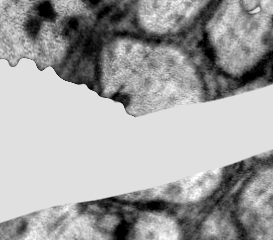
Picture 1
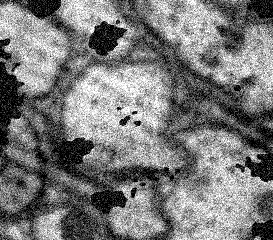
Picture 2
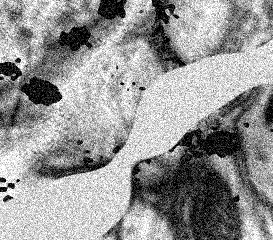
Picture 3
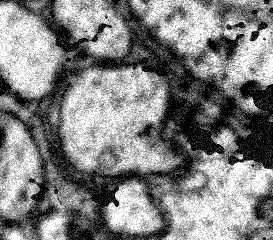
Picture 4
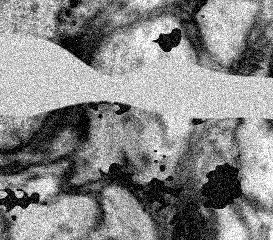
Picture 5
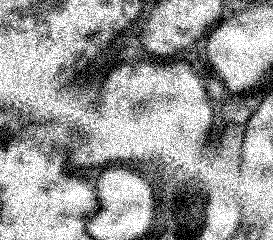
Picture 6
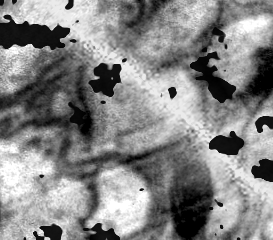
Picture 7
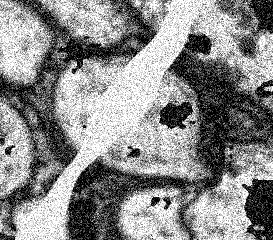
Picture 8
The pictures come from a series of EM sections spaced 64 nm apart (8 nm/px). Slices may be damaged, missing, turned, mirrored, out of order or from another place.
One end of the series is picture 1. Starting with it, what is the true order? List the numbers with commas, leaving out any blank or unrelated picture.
1, 4, 2, 8, 6, 7, 5, 3

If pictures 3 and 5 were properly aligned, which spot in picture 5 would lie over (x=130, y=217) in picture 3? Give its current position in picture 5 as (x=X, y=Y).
(x=109, y=190)

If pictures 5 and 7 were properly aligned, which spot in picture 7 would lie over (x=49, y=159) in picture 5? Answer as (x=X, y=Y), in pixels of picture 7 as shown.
(x=44, y=119)

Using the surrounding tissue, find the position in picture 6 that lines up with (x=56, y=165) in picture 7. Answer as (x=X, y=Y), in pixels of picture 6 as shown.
(x=57, y=170)

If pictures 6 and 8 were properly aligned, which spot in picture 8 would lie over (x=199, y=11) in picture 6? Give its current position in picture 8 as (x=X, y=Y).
(x=65, y=0)

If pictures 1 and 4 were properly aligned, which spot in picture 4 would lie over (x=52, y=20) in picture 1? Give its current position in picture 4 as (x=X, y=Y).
(x=209, y=53)

